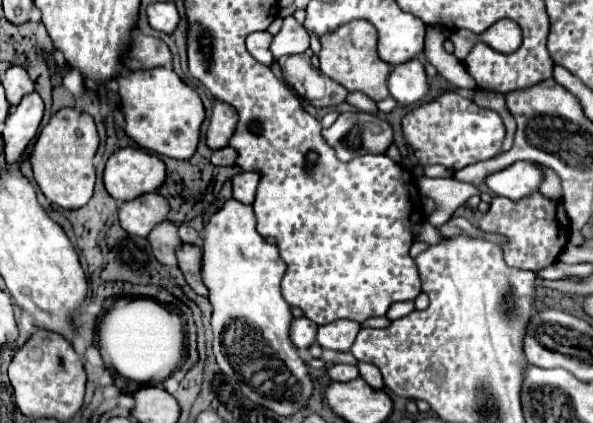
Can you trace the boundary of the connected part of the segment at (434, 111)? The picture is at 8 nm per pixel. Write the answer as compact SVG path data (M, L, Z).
M448 92L434 102L422 104L408 112L402 118L402 134L422 166L442 164L448 170L460 170L464 166L498 156L502 152L506 128L494 110L480 108L460 94Z

